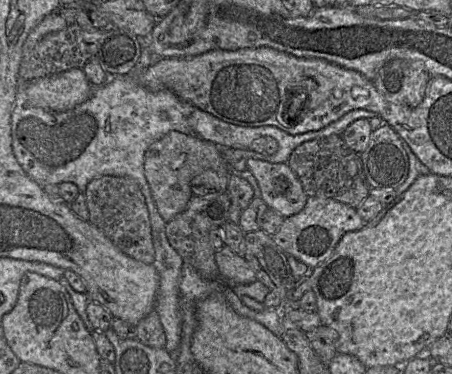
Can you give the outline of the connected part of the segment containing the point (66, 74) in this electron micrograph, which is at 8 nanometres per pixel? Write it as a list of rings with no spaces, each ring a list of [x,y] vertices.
[[[73,68],[29,82],[30,102],[52,112],[65,112],[85,102],[94,87],[82,68]]]

